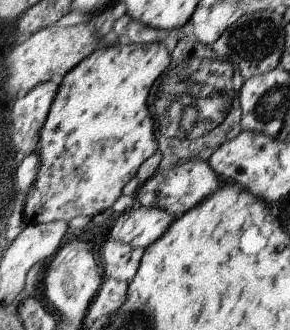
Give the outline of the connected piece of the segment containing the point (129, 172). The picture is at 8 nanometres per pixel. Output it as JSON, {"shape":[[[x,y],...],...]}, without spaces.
{"shape":[[[120,40],[112,46],[105,46],[104,48],[95,50],[91,55],[88,55],[81,64],[77,64],[71,71],[68,71],[64,75],[62,82],[58,86],[53,103],[51,104],[47,119],[40,131],[40,143],[37,149],[39,167],[35,181],[26,195],[22,211],[22,217],[26,223],[40,224],[55,220],[65,220],[69,222],[74,217],[79,217],[79,215],[92,218],[94,215],[111,208],[121,197],[123,187],[135,177],[143,161],[147,161],[155,152],[159,151],[157,131],[153,131],[154,120],[151,115],[149,115],[149,97],[154,84],[158,81],[158,77],[169,67],[169,63],[173,63],[173,59],[169,59],[169,51],[165,49],[165,43],[163,42],[134,44],[133,42]]]}

